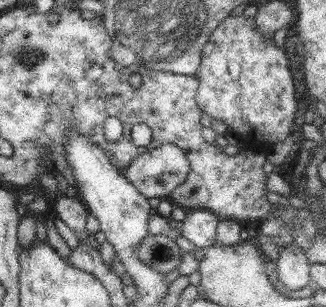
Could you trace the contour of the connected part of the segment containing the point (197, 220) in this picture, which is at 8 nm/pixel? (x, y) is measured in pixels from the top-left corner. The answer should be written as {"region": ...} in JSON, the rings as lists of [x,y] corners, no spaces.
{"region":[[[195,210],[185,215],[185,219],[180,222],[180,231],[196,245],[196,247],[208,248],[213,246],[216,241],[216,231],[221,219],[214,213],[207,210]]]}

